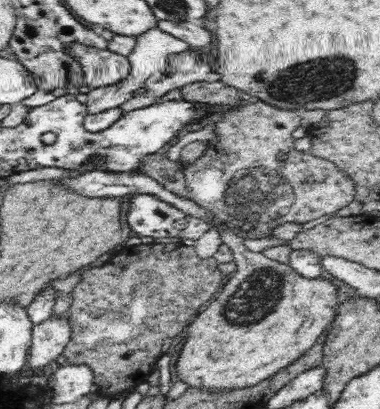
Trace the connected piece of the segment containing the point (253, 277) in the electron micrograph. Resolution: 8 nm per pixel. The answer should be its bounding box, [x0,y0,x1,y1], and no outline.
[174,219,337,392]

